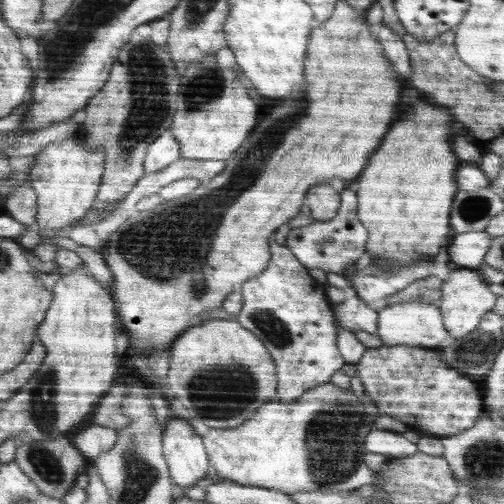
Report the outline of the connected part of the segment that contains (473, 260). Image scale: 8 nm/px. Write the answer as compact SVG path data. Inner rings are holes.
M465 232L452 236L448 245L451 267L476 269L480 266L490 247L492 236L488 232Z

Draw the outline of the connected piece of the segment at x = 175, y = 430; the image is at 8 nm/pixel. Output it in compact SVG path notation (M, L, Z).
M169 415L166 421L166 432L164 438L166 462L170 466L170 474L174 478L174 484L180 487L203 484L204 476L210 471L208 452L205 450L205 440L202 434L194 428L194 422L178 420L177 416Z

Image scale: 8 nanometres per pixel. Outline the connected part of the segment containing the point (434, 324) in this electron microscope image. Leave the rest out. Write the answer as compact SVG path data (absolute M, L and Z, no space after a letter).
M406 300L388 307L378 308L377 336L384 346L414 346L437 349L449 342L448 330L444 326L444 316L437 303Z

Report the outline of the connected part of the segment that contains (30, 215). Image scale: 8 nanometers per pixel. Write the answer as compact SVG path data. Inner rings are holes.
M30 181L24 182L24 184L20 184L18 188L12 190L12 194L6 198L3 211L8 212L22 224L31 225L37 222L37 196Z

